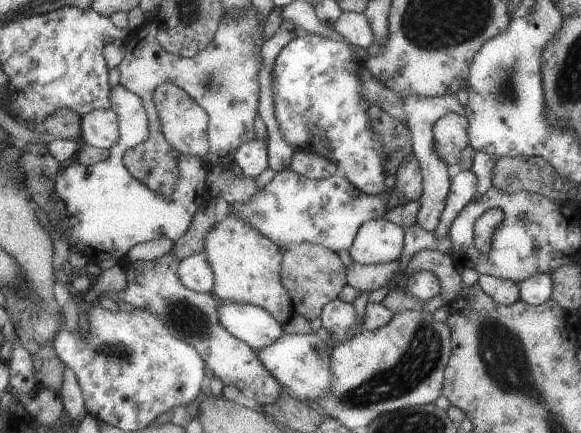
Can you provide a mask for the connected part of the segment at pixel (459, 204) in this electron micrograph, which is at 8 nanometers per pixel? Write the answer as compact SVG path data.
M456 168L452 171L446 205L439 217L439 225L433 231L436 239L446 237L454 217L456 217L474 197L476 183L477 178L474 173L472 173L471 169Z

